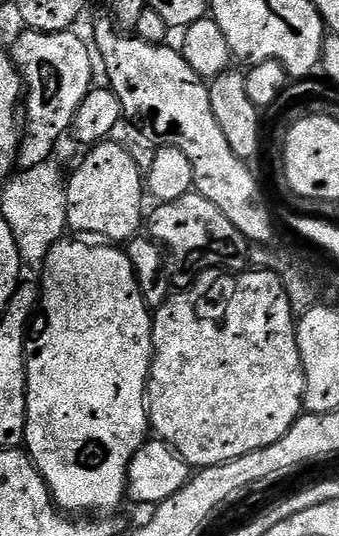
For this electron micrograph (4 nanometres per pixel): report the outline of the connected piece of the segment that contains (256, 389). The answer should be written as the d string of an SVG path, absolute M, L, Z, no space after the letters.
M207 271L203 278L192 289L184 293L172 292L164 305L158 306L153 313L151 327L151 375L147 379L147 404L149 406L149 425L154 436L171 446L176 453L187 460L188 465L196 470L213 467L217 464L229 463L233 459L241 459L241 455L249 455L249 451L257 451L261 447L269 447L293 427L293 423L304 412L303 392L305 391L305 375L301 355L297 347L295 330L297 316L291 309L291 301L283 286L283 280L276 273L266 271L248 271L249 273L231 273L235 271Z

